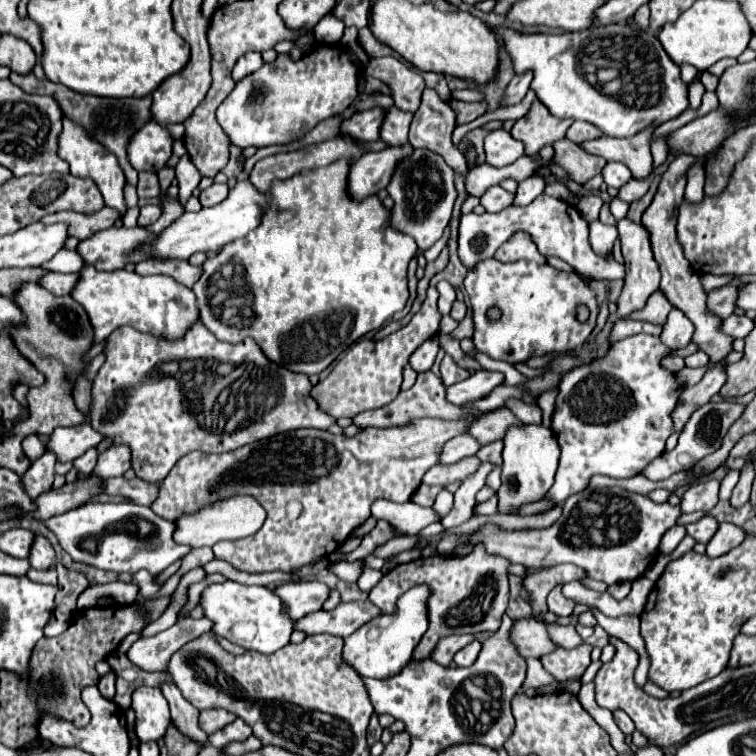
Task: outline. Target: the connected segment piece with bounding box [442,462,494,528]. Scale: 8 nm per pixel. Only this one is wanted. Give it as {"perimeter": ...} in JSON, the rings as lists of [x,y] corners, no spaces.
{"perimeter":[[[484,462],[470,480],[464,480],[464,484],[460,484],[460,488],[454,494],[454,506],[450,514],[442,520],[444,528],[460,526],[472,516],[472,508],[476,504],[476,492],[486,484],[486,476],[490,474],[490,470],[494,470],[494,464]]]}

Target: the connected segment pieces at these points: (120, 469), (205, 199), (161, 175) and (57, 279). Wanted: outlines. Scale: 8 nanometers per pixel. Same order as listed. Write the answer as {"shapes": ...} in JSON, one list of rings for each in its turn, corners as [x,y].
{"shapes":[[[[110,446],[98,456],[98,464],[92,470],[100,478],[122,476],[130,468],[130,452],[124,446]]],[[[212,184],[210,188],[200,192],[200,204],[202,206],[214,206],[222,202],[228,196],[228,186],[226,184]]],[[[166,166],[166,168],[162,168],[160,172],[158,172],[158,179],[160,182],[160,186],[162,186],[162,194],[166,194],[166,188],[170,186],[170,182],[176,178],[176,174],[174,174],[174,168],[172,166]]],[[[48,272],[48,276],[44,276],[44,280],[40,280],[40,286],[50,290],[54,296],[68,296],[76,288],[78,280],[80,280],[78,272],[74,272],[74,274]]]]}

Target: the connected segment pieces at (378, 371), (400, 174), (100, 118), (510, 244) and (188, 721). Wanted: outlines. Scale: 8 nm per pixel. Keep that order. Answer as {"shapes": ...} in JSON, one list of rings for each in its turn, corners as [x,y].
{"shapes":[[[[430,286],[420,312],[416,312],[404,328],[400,328],[398,332],[394,332],[378,342],[358,340],[338,360],[338,364],[332,368],[332,372],[314,386],[312,396],[318,400],[320,408],[324,408],[324,412],[328,412],[334,418],[342,418],[342,416],[354,418],[356,414],[360,414],[364,410],[380,408],[380,406],[392,402],[400,392],[402,368],[404,368],[404,364],[408,364],[410,354],[418,348],[418,344],[432,338],[438,330],[442,316],[436,308],[436,300],[438,300],[438,290],[434,286]]],[[[414,150],[408,160],[402,160],[390,180],[388,192],[394,200],[392,208],[392,224],[400,232],[414,236],[420,250],[430,248],[446,230],[452,206],[456,200],[454,190],[454,172],[444,162],[442,156],[436,156],[428,150]]],[[[10,74],[8,78],[12,84],[20,86],[24,92],[28,94],[48,94],[48,96],[54,96],[58,102],[60,102],[60,108],[62,112],[66,114],[66,118],[70,118],[72,122],[80,124],[82,130],[86,132],[86,136],[90,136],[92,140],[100,142],[106,150],[110,150],[112,154],[118,156],[118,162],[124,170],[124,176],[126,176],[126,182],[136,186],[138,184],[138,172],[132,168],[132,164],[128,162],[128,154],[126,154],[126,148],[128,148],[128,142],[130,138],[134,136],[136,128],[134,126],[146,126],[150,120],[152,120],[152,96],[142,96],[142,98],[104,98],[104,96],[88,96],[88,94],[80,94],[80,92],[74,92],[70,88],[66,88],[64,84],[54,84],[50,80],[36,80],[34,74],[26,74],[26,76],[20,76],[20,74]]],[[[516,232],[508,242],[504,242],[496,254],[494,254],[496,260],[500,262],[516,262],[516,260],[532,260],[532,262],[538,262],[538,264],[544,264],[546,258],[538,252],[536,244],[532,244],[532,238],[530,234],[526,232]]],[[[162,682],[160,690],[164,694],[164,698],[170,704],[170,712],[172,712],[172,722],[192,740],[198,740],[202,744],[208,742],[208,736],[204,736],[204,732],[198,728],[198,708],[194,708],[184,696],[182,692],[176,688],[176,684],[172,682]]]]}

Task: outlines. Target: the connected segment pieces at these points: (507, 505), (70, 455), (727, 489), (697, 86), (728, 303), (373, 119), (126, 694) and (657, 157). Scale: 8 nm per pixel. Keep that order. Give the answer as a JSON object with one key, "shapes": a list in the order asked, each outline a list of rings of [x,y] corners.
{"shapes":[[[[522,424],[510,426],[504,436],[504,464],[502,464],[502,486],[498,490],[500,512],[508,514],[510,510],[536,502],[544,498],[548,488],[554,484],[554,474],[560,462],[560,444],[550,428],[542,424]]],[[[88,424],[72,426],[72,428],[56,428],[46,442],[46,450],[56,454],[58,462],[72,462],[82,456],[88,448],[94,448],[102,440],[96,430]]],[[[728,470],[728,474],[726,474],[724,480],[720,482],[720,500],[728,500],[728,498],[730,498],[732,488],[734,488],[736,482],[738,482],[738,476],[740,476],[738,470]]],[[[694,80],[688,84],[690,86],[690,108],[698,108],[700,106],[700,100],[702,100],[702,94],[704,94],[704,86],[700,80]]],[[[734,280],[722,288],[716,288],[708,294],[708,312],[712,316],[718,316],[718,318],[728,318],[732,312],[734,312],[734,300],[736,300],[736,290],[742,282]]],[[[372,108],[372,110],[364,110],[364,112],[356,112],[352,118],[344,120],[340,124],[340,132],[354,136],[356,140],[378,140],[378,130],[382,124],[382,116],[384,110],[382,108]]],[[[114,652],[108,662],[112,664],[112,668],[116,670],[116,694],[114,694],[114,702],[120,708],[130,708],[130,696],[134,692],[134,688],[138,686],[156,686],[156,680],[160,680],[162,672],[144,672],[136,666],[132,666],[124,654]]],[[[666,136],[658,138],[654,144],[651,144],[651,152],[654,168],[658,168],[662,162],[666,162],[666,158],[668,158],[668,154],[666,154]]]]}

